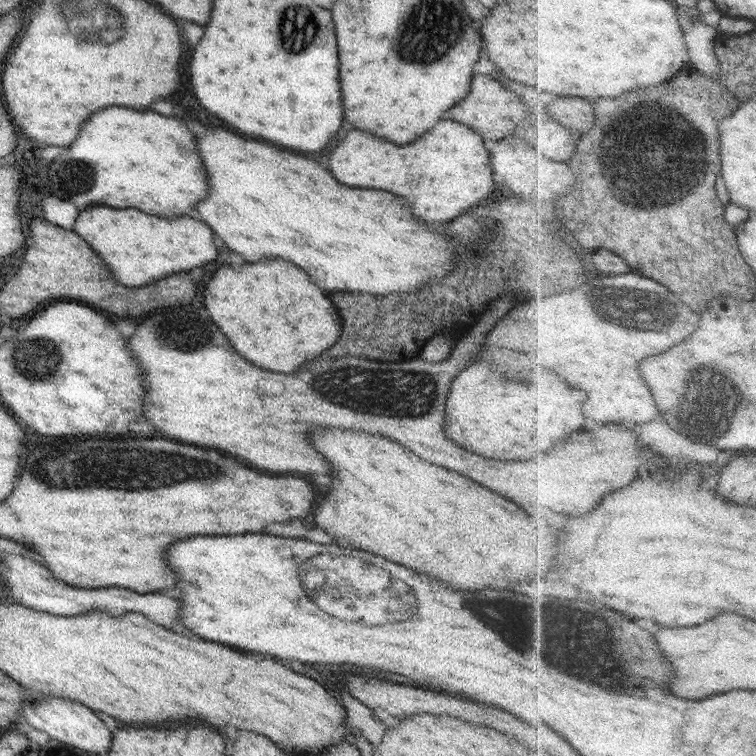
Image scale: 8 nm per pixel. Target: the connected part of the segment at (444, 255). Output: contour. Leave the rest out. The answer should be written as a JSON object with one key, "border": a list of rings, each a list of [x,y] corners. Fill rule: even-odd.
{"border":[[[206,126],[198,138],[198,152],[208,172],[210,190],[206,200],[196,204],[196,212],[200,220],[246,262],[284,258],[306,270],[322,290],[368,294],[410,292],[416,290],[416,286],[440,278],[448,270],[448,260],[454,254],[450,242],[446,244],[448,238],[430,232],[430,228],[418,220],[412,222],[410,206],[394,194],[342,186],[316,160],[284,152],[264,142],[244,140],[218,126]]]}

